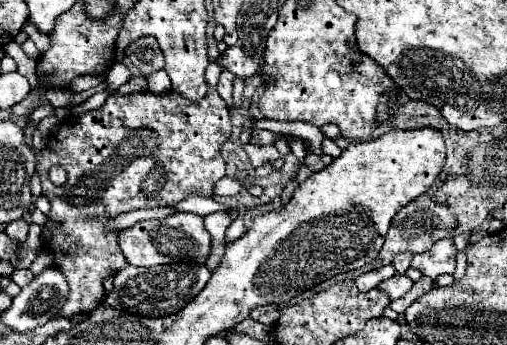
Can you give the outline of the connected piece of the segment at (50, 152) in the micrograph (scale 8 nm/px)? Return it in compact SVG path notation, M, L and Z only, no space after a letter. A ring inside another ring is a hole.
M211 63L205 71L205 79L211 89L197 103L185 101L181 95L173 91L165 95L153 95L149 91L133 95L113 93L107 97L103 107L79 117L63 119L59 131L55 135L49 135L37 169L43 185L43 195L47 195L47 199L51 201L51 211L47 219L57 223L57 227L43 231L41 253L47 251L53 257L53 265L65 275L69 283L69 297L63 309L59 311L59 317L71 319L83 311L93 311L105 297L103 281L129 265L119 249L121 231L105 229L111 219L135 209L175 205L189 195L209 197L213 195L215 183L221 177L225 177L225 163L219 153L219 147L227 141L231 133L231 121L229 109L217 93L219 75L221 65ZM53 165L61 165L67 171L67 183L61 187L49 181L49 169Z

